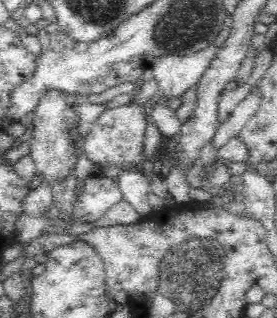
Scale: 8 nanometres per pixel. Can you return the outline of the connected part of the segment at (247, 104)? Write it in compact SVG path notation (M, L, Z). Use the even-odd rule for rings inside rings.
M258 85L251 90L251 94L241 100L234 108L228 119L217 130L216 134L209 143L209 146L215 150L223 147L227 142L237 136L247 123L247 120L258 110L261 100L261 94L258 91Z

